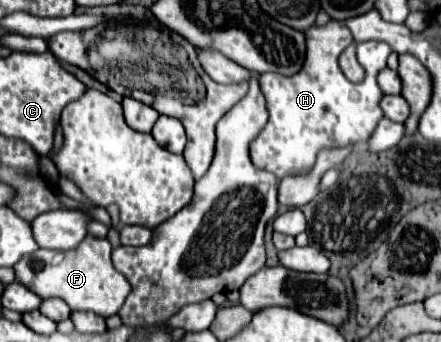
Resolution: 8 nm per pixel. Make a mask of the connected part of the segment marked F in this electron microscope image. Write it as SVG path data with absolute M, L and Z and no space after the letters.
M86 236L78 250L54 252L54 250L36 250L30 256L24 256L16 266L16 278L40 298L60 298L72 310L90 310L104 318L118 314L126 296L130 294L130 282L112 266L110 260L112 246L106 238Z

